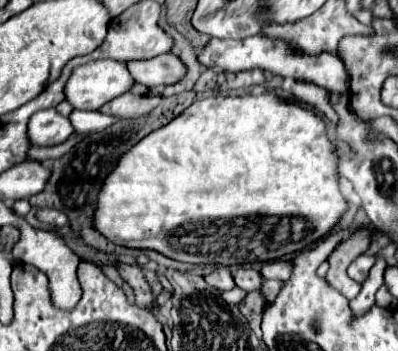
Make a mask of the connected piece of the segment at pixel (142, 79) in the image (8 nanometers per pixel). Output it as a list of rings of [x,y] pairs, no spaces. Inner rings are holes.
[[[174,53],[156,55],[148,61],[130,61],[128,67],[132,69],[132,77],[136,77],[136,83],[142,83],[150,89],[158,85],[174,85],[188,71],[184,61]]]

